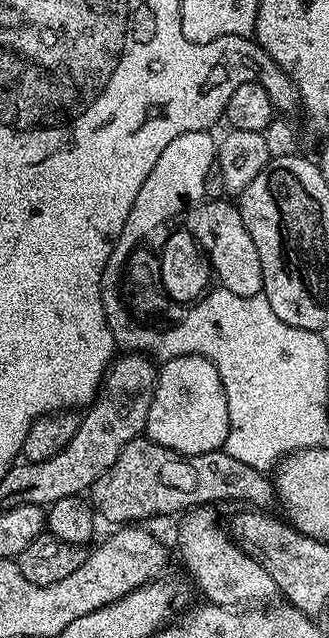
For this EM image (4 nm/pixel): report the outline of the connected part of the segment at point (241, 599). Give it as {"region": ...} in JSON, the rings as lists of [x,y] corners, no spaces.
{"region":[[[210,505],[187,510],[181,516],[182,524],[178,527],[178,551],[182,554],[182,563],[190,570],[195,585],[202,590],[202,595],[206,598],[203,600],[209,601],[217,607],[233,608],[237,608],[239,605],[266,605],[277,600],[280,592],[276,581],[272,581],[272,577],[268,577],[268,573],[264,573],[264,569],[260,569],[258,562],[252,557],[248,557],[248,553],[244,553],[244,549],[230,538],[229,530],[223,524],[222,527],[218,524],[218,515],[214,511],[217,510]]]}

